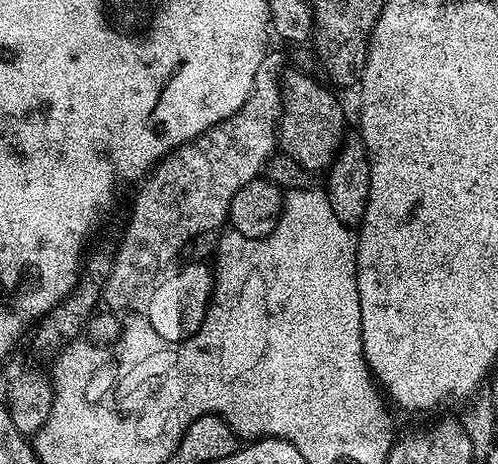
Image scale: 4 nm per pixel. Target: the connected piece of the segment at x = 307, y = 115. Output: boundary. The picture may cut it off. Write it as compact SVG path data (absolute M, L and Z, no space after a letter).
M289 71L281 79L281 119L277 122L277 139L282 154L295 159L310 171L328 170L347 136L345 109L337 102L332 88L324 89L313 75Z

